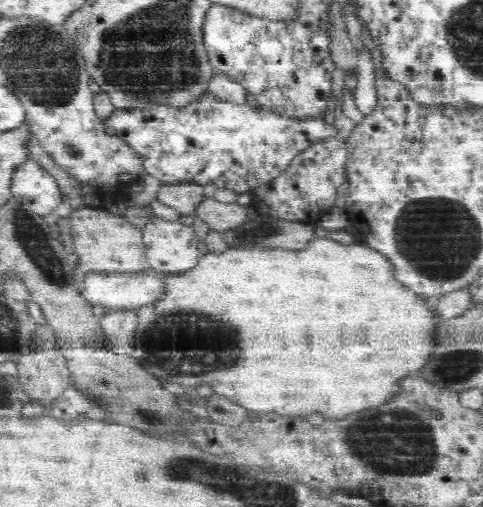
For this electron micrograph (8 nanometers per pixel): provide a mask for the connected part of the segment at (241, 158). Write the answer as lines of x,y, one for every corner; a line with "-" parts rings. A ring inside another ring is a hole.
211,93
186,108
116,110
105,123
135,150
143,169
162,183
211,184
236,193
253,192
251,183
259,187
275,179
299,151
323,137
336,137
330,117
289,120
263,107
235,105

